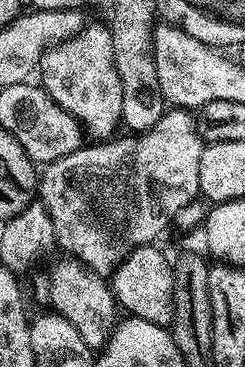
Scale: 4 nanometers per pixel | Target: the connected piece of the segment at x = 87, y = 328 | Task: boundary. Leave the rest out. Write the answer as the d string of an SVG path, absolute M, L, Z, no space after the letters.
M62 257L51 267L47 275L47 295L51 298L50 306L59 314L73 321L77 333L85 345L92 349L103 349L111 340L111 334L117 326L115 311L117 304L108 280L97 270L92 270L81 260L72 257Z

